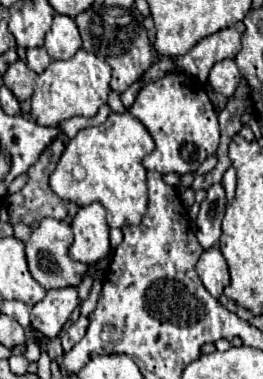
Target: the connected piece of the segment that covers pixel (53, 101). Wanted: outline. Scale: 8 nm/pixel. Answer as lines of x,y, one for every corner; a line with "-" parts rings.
78,50
70,60
54,60
36,78
38,90
32,96
32,118
44,126
56,126
74,116
94,116
110,94
110,72
108,62
96,54

